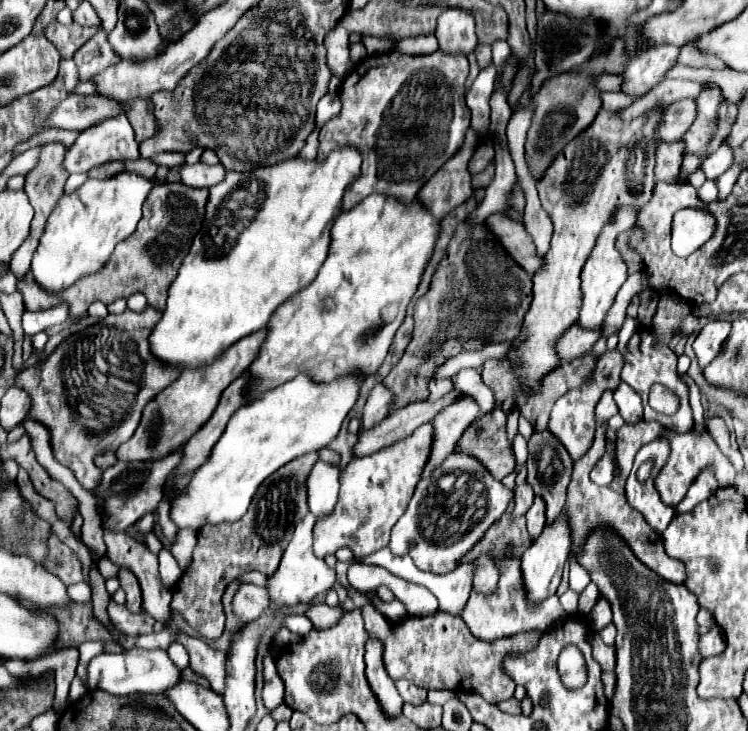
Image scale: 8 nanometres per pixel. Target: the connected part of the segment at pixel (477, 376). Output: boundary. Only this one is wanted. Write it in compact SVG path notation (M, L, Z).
M467 368L467 370L459 372L457 376L453 376L453 382L455 382L457 390L461 390L467 396L471 396L479 404L481 414L487 414L489 410L495 408L495 396L485 386L485 382L481 378L481 372L477 372L473 368Z

